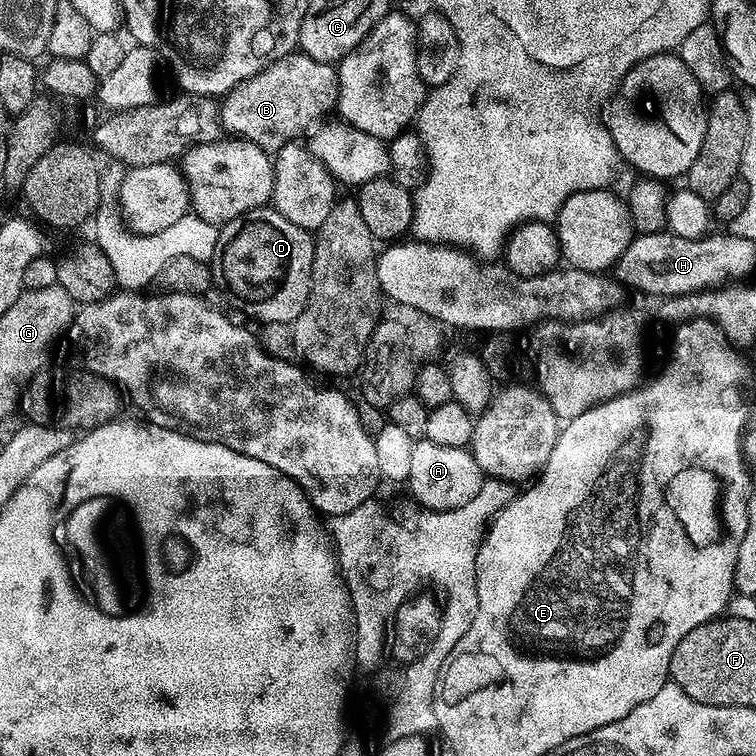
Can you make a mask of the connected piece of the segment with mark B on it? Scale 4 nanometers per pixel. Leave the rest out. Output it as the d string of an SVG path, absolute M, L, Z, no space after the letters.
M297 50L295 52L291 52L289 56L284 56L280 60L276 60L266 70L256 74L254 78L250 78L246 82L242 82L236 88L232 88L230 91L228 91L228 95L223 97L222 103L220 104L220 121L223 124L223 127L227 129L227 131L228 128L230 131L232 131L229 133L231 133L233 137L239 138L241 140L248 140L254 146L258 146L259 148L261 148L263 152L275 154L282 146L286 146L287 144L299 141L301 139L300 135L302 135L304 131L306 131L305 133L307 133L313 126L319 125L321 121L323 121L325 117L329 115L329 113L327 114L327 112L330 111L331 108L333 111L333 109L337 107L339 98L340 73L338 71L337 65L327 64L326 62L318 62L314 58L310 58L304 52Z

